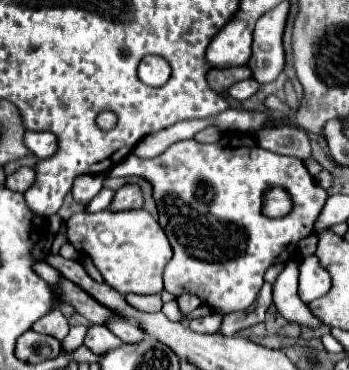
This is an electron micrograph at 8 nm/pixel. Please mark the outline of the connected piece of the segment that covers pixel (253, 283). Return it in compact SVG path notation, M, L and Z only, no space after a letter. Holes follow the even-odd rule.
M225 133L221 141L213 145L201 145L195 139L179 141L153 159L139 159L135 155L129 155L121 163L117 163L109 175L143 177L153 187L159 225L163 227L173 247L173 257L163 273L165 291L173 293L175 297L193 293L201 297L207 307L217 309L221 315L233 313L237 309L247 309L255 301L263 285L265 271L277 261L291 259L285 257L291 251L295 257L297 243L303 237L311 235L315 219L319 217L327 201L327 191L315 183L303 161L299 161L297 157L283 157L271 151L263 151L251 135L241 133ZM275 185L285 187L291 193L293 211L279 219L265 219L265 215L261 213L261 195L267 187Z

